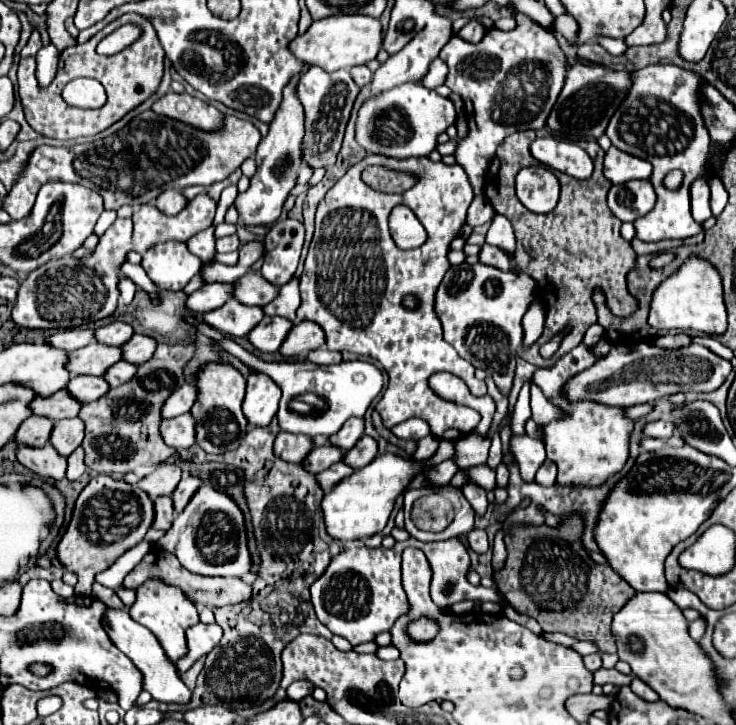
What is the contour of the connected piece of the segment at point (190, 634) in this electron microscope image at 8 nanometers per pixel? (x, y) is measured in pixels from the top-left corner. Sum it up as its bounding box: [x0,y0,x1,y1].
[176,623,222,673]

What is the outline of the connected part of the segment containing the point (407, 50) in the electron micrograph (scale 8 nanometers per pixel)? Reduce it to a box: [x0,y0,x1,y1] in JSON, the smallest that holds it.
[372,13,454,93]

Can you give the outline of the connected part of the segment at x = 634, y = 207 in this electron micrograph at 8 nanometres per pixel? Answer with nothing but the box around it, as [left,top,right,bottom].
[608,179,656,221]

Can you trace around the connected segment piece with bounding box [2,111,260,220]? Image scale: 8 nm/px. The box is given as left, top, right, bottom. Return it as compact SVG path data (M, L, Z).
M154 111L136 115L126 125L126 135L114 133L94 143L82 143L74 147L38 147L28 161L22 179L16 183L4 199L2 207L12 220L28 217L38 189L48 181L70 181L96 189L104 197L104 209L118 209L130 205L136 209L144 203L152 203L164 189L184 189L190 185L212 185L224 181L244 159L256 153L260 133L250 121L226 115L224 125L218 131L198 131L188 123L166 119Z

